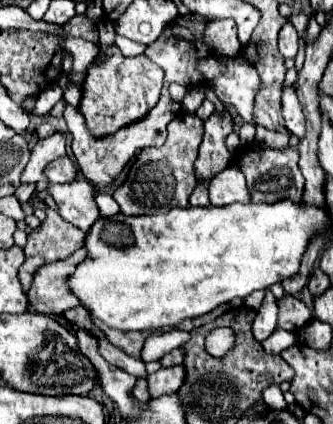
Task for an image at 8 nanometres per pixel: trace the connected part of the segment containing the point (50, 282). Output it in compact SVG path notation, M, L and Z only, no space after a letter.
M79 248L67 260L47 264L37 270L29 294L29 302L37 312L61 316L63 312L81 306L81 300L67 286L67 278L75 272L77 264L87 256L87 248Z

